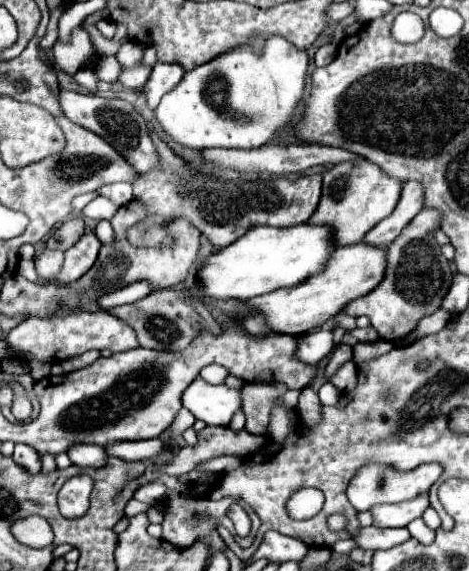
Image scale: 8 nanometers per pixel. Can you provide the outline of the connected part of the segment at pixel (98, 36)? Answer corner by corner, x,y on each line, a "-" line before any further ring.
84,23
82,24
82,27
89,32
91,42
93,42
93,46
95,46
95,50
97,50
99,56
105,56
105,54
117,54
117,50
119,50
121,44
115,44
113,40
107,40
107,38
95,28
95,24

